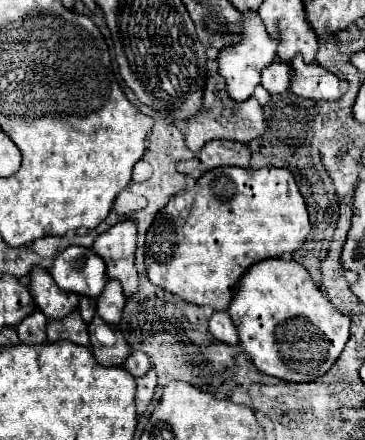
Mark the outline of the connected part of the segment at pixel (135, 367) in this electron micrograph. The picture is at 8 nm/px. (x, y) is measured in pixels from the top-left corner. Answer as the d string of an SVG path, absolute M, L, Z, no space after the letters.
M134 350L134 352L126 358L124 368L126 368L134 378L142 378L142 374L146 374L146 370L152 368L152 364L150 364L150 360L146 358L146 354Z

